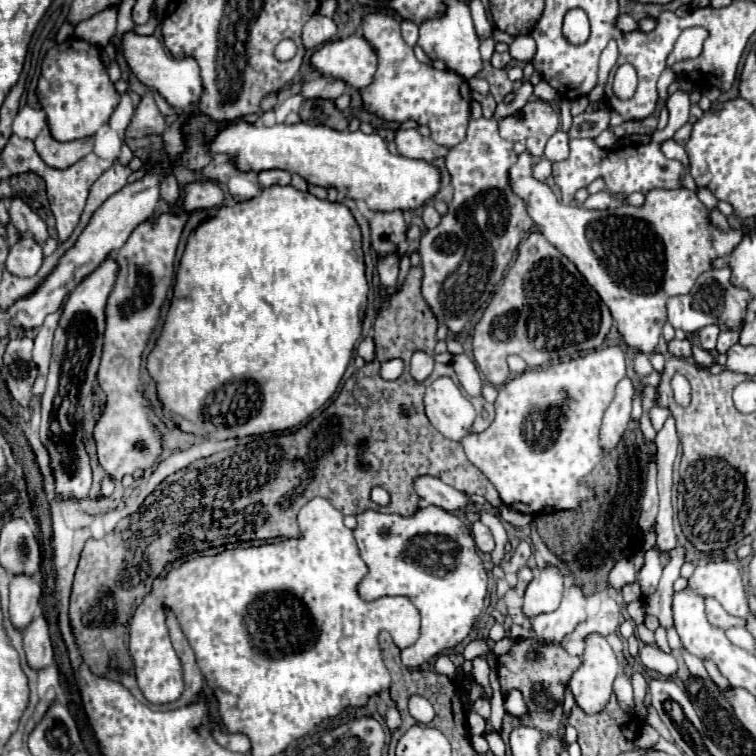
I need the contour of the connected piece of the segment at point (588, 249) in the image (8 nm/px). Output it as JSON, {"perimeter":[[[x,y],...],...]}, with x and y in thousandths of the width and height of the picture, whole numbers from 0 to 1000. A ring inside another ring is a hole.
{"perimeter":[[[698,201],[685,206],[672,235],[677,254],[693,265],[698,283],[717,302],[722,317],[759,344],[762,354],[807,407],[825,452],[857,468],[873,450],[884,392],[910,389],[921,368],[942,354],[939,347],[947,339],[963,339],[989,307],[955,307],[942,299],[939,283],[921,254],[907,249],[862,251],[847,275],[833,270],[810,270],[804,278],[746,272],[722,241],[704,233],[704,206]]]}

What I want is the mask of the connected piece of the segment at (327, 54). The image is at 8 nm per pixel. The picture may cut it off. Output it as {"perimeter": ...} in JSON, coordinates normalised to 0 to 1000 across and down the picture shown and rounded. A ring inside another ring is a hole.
{"perimeter":[[[468,45],[429,58],[429,63],[413,74],[413,87],[429,101],[458,106],[466,116],[484,116],[495,106],[500,71],[481,48]]]}

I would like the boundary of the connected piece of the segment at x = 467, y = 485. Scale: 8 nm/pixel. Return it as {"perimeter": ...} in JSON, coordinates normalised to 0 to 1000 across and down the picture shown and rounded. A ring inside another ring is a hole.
{"perimeter":[[[553,352],[553,354],[542,354],[534,378],[521,392],[513,392],[505,384],[505,410],[495,429],[497,476],[487,479],[463,503],[458,503],[447,526],[423,550],[413,553],[407,561],[402,561],[392,571],[352,577],[344,582],[339,579],[339,582],[325,585],[323,593],[320,587],[315,587],[312,593],[294,595],[275,606],[254,611],[251,616],[222,630],[190,661],[183,677],[156,690],[148,706],[138,709],[135,714],[116,714],[111,720],[103,754],[98,762],[98,772],[95,772],[95,786],[93,786],[93,825],[95,825],[95,839],[106,860],[106,868],[122,892],[159,902],[164,910],[180,918],[183,905],[177,894],[177,876],[175,876],[175,868],[169,865],[169,839],[167,839],[169,823],[172,823],[177,804],[198,783],[201,767],[214,759],[217,749],[243,733],[312,720],[317,714],[320,717],[354,714],[365,709],[394,712],[397,698],[392,690],[392,680],[405,664],[410,664],[418,656],[437,661],[439,669],[447,672],[452,680],[474,683],[481,675],[500,675],[500,677],[521,677],[521,680],[542,683],[553,675],[553,661],[556,661],[545,646],[545,638],[553,630],[569,627],[595,640],[603,648],[640,656],[656,672],[667,669],[651,638],[624,611],[619,611],[614,593],[606,585],[598,585],[590,577],[585,577],[566,558],[561,548],[558,526],[561,526],[563,511],[582,497],[598,497],[601,489],[595,481],[577,479],[574,492],[561,505],[550,505],[542,497],[542,474],[548,466],[558,463],[569,471],[577,471],[574,458],[577,458],[579,426],[574,423],[574,415],[569,413],[566,402],[558,397],[556,376],[558,376],[558,354]],[[519,474],[529,474],[534,479],[534,492],[526,503],[513,505],[513,503],[505,503],[503,497],[503,481]],[[476,582],[481,582],[487,590],[479,601],[474,598]],[[495,643],[513,648],[516,653],[513,669],[505,672],[489,661],[489,648]]]}

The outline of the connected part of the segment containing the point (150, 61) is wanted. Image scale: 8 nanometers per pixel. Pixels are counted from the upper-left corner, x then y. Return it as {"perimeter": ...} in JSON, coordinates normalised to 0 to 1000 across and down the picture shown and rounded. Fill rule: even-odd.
{"perimeter":[[[177,40],[167,42],[161,48],[161,71],[164,71],[164,79],[167,79],[169,90],[175,93],[175,98],[190,114],[206,116],[225,140],[243,146],[251,138],[257,138],[262,132],[262,127],[267,124],[267,106],[265,106],[262,85],[254,77],[241,77],[241,79],[228,77],[220,69],[220,63],[209,56],[206,48],[188,48],[188,45],[180,45]]]}

